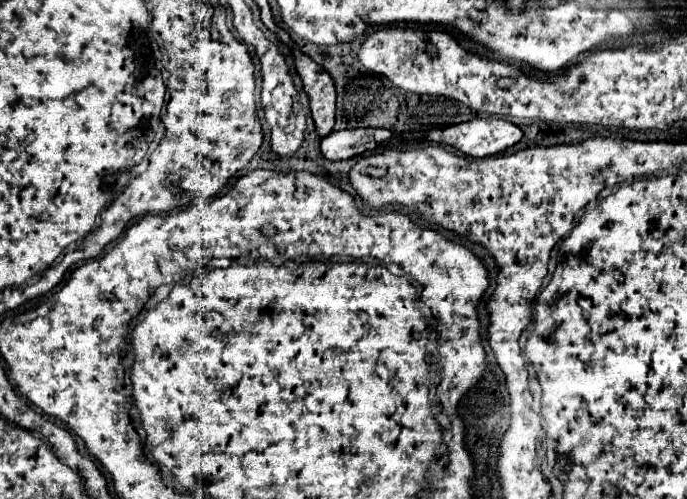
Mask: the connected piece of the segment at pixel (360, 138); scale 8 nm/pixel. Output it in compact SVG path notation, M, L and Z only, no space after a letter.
M345 129L333 131L321 139L321 151L331 161L349 159L379 145L379 129Z

